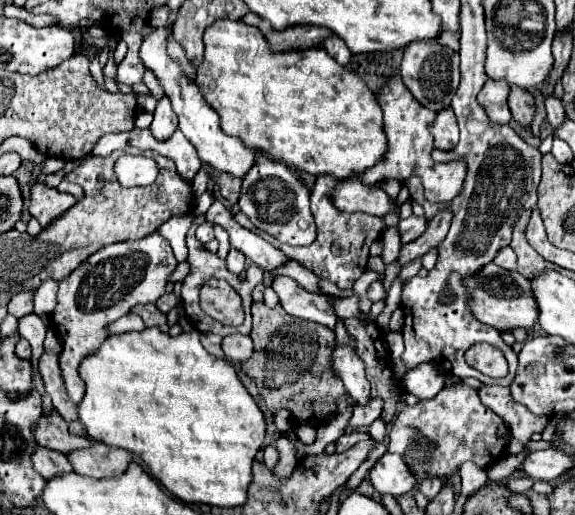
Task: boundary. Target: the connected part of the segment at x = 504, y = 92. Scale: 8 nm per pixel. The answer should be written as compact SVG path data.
M487 79L481 93L477 95L479 105L485 109L487 117L495 123L509 123L511 121L511 111L507 107L509 89L511 89L509 83Z

